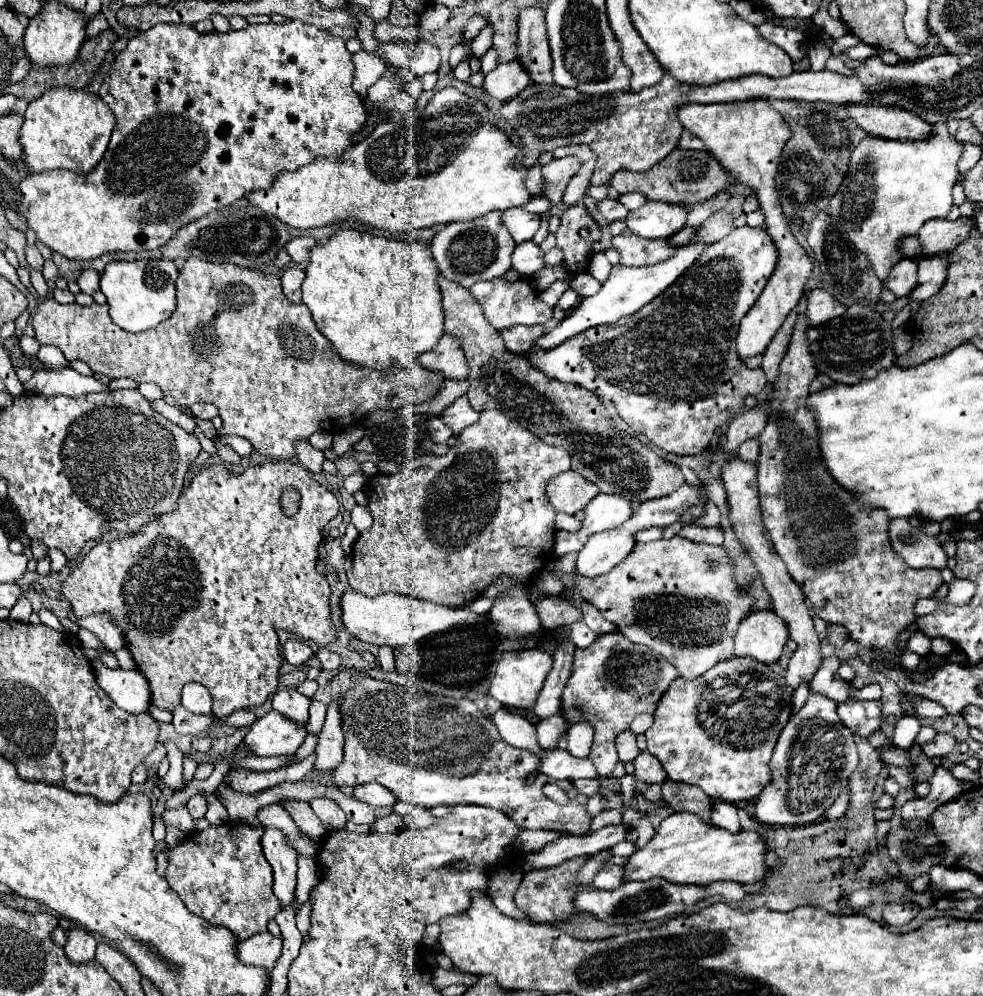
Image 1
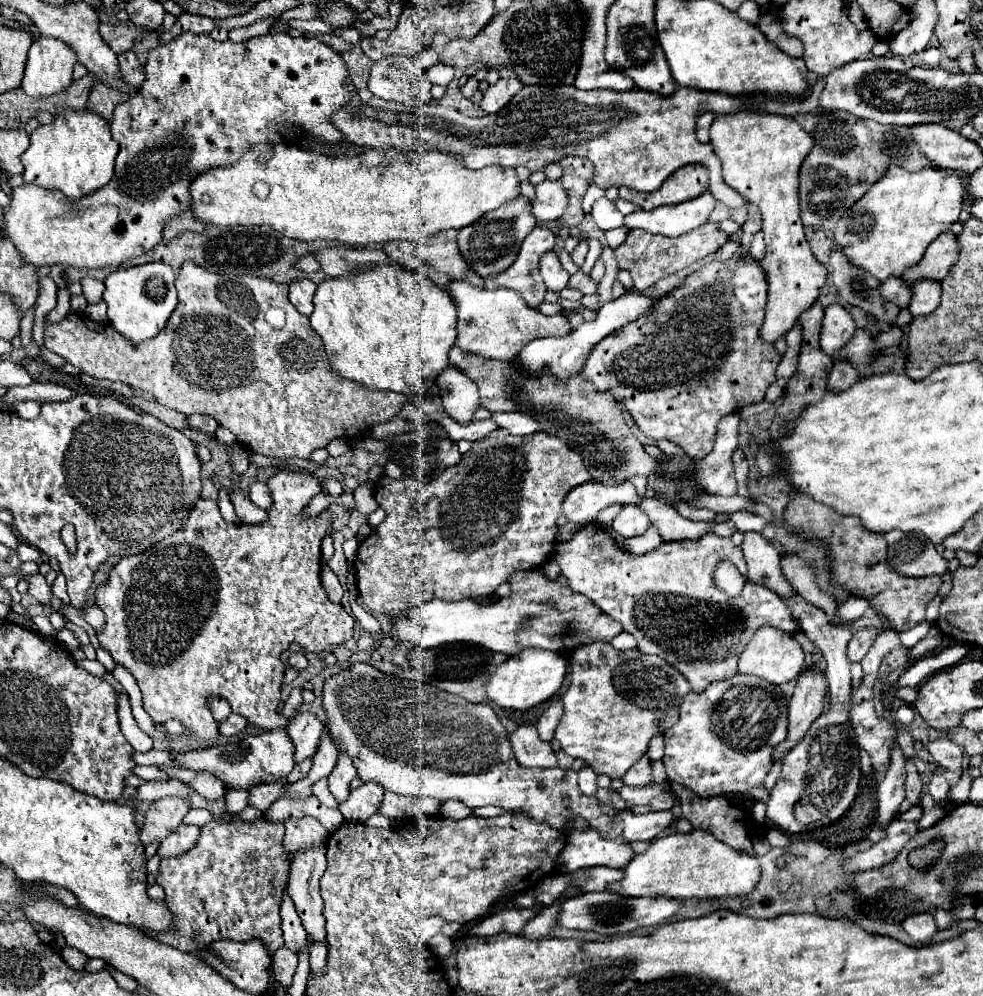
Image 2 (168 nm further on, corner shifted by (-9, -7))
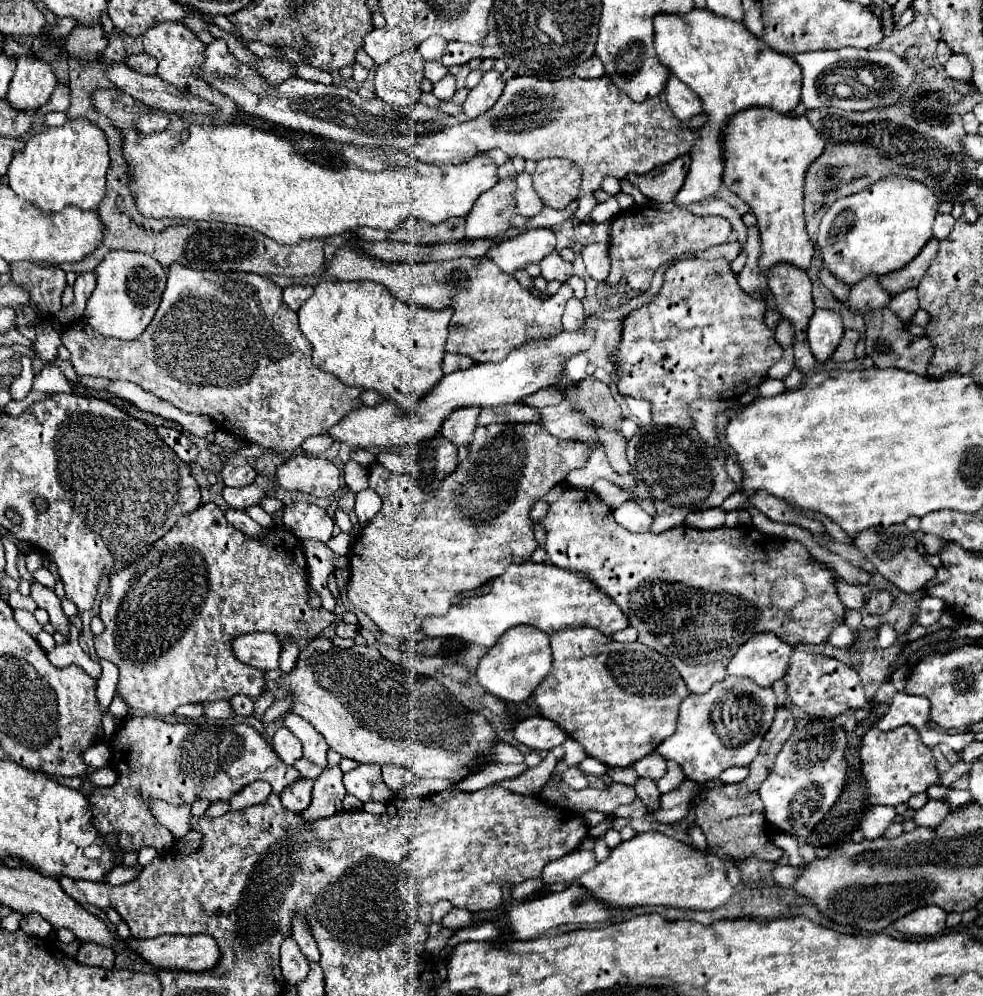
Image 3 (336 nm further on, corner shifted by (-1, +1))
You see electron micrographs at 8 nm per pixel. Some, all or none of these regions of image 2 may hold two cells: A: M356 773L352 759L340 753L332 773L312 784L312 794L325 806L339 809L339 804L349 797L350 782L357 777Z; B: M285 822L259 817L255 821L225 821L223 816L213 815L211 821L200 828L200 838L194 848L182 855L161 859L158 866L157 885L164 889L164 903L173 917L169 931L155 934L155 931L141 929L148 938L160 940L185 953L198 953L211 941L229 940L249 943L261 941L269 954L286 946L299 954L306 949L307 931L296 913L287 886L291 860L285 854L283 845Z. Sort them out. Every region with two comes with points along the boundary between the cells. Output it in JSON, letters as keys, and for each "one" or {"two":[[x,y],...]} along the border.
{"A":{"two":[[327,777],[328,790],[338,804]]},"B":{"two":[[285,890],[282,893],[279,906],[280,928],[285,945]]}}

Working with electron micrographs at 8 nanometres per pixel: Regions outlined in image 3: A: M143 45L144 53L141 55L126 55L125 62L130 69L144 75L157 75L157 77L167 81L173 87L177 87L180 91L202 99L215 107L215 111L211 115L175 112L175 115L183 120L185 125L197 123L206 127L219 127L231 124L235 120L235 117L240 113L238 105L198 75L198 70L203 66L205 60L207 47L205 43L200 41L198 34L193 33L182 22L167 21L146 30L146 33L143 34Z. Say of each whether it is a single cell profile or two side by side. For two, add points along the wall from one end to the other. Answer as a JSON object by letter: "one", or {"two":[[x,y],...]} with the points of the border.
{"A":{"two":[[144,52],[149,54],[156,62],[156,74]]}}

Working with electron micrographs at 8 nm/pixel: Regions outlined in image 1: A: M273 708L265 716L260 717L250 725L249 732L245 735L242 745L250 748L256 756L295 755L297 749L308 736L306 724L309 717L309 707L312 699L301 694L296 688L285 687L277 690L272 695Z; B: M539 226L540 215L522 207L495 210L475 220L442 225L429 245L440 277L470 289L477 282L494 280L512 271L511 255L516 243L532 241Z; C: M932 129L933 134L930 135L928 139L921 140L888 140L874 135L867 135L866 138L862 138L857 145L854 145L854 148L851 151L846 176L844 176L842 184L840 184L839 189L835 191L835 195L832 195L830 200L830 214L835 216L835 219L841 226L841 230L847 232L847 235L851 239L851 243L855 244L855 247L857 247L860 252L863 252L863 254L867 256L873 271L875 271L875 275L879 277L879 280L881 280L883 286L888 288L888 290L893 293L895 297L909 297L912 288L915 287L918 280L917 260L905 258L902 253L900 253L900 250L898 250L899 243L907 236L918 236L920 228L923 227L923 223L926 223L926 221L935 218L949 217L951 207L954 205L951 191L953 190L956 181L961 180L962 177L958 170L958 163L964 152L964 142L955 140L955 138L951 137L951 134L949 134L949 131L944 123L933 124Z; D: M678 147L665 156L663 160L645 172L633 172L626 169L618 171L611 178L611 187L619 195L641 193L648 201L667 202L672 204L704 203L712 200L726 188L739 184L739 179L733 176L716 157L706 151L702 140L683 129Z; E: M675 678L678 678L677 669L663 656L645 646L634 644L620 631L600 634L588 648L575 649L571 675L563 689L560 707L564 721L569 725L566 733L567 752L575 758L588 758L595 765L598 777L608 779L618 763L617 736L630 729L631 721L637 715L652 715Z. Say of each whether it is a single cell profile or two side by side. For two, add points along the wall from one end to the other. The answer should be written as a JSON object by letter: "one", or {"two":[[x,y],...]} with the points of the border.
{"A":{"two":[[272,710],[275,709],[280,714],[304,726]]},"B":{"two":[[502,211],[501,223],[515,243]]},"C":{"two":[[904,257],[892,266],[883,282]]},"D":{"two":[[677,147],[695,150],[704,148]]},"E":{"two":[[569,726],[582,722],[591,724],[593,735],[588,757]]}}

